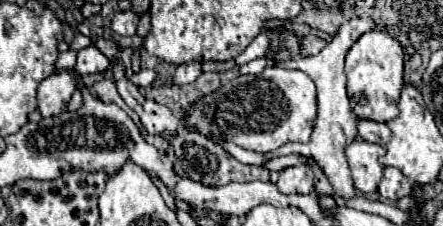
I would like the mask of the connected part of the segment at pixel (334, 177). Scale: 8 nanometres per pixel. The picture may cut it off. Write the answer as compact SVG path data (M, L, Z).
M353 16L349 18L345 24L339 26L337 34L333 36L331 42L327 42L327 46L317 54L317 56L309 56L309 58L299 58L299 60L287 60L287 62L275 60L277 67L283 68L297 68L305 74L309 74L313 80L315 80L315 86L317 86L317 100L319 100L319 112L317 112L317 122L315 122L315 130L313 130L313 136L307 144L285 144L283 148L271 152L271 154L259 154L259 152L249 152L221 136L213 136L215 142L219 142L233 158L237 158L239 162L243 164L263 164L263 160L267 158L273 158L273 156L281 156L281 154L303 154L303 156L311 156L319 166L321 170L325 172L325 176L329 178L329 182L333 184L333 188L337 190L337 194L341 194L343 198L353 198L355 196L355 186L353 186L353 180L351 180L351 174L349 174L349 166L347 166L347 158L345 158L345 146L351 144L353 140L357 140L357 122L359 118L355 116L355 112L351 110L351 104L349 104L349 98L345 94L345 74L343 74L343 62L345 62L345 54L347 50L355 44L355 40L367 32L367 30L373 30L375 22L371 16Z

